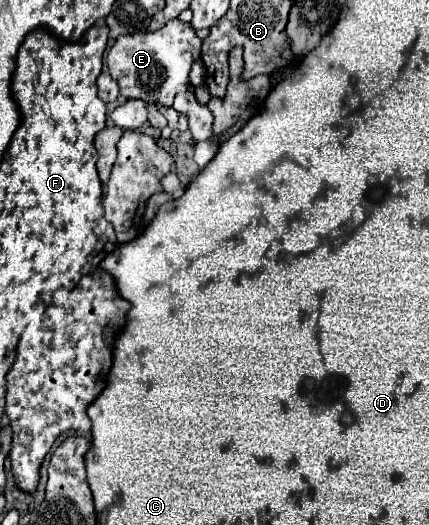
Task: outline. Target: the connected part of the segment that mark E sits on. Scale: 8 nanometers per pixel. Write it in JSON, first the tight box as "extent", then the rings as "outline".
{"extent":[107,19,201,107],"outline":[[[173,19],[163,29],[153,33],[121,35],[109,49],[107,65],[125,99],[141,99],[145,103],[161,103],[169,107],[173,105],[175,93],[189,89],[187,75],[193,59],[197,59],[199,53],[201,39],[195,35],[195,29],[181,19]]]}

